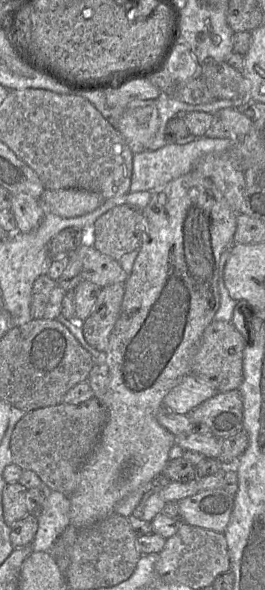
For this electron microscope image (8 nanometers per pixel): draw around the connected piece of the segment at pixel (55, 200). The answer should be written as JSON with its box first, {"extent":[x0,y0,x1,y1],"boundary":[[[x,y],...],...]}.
{"extent":[40,189,104,218],"boundary":[[[81,189],[44,190],[40,197],[47,212],[63,218],[74,218],[97,209],[104,199],[98,193]]]}

